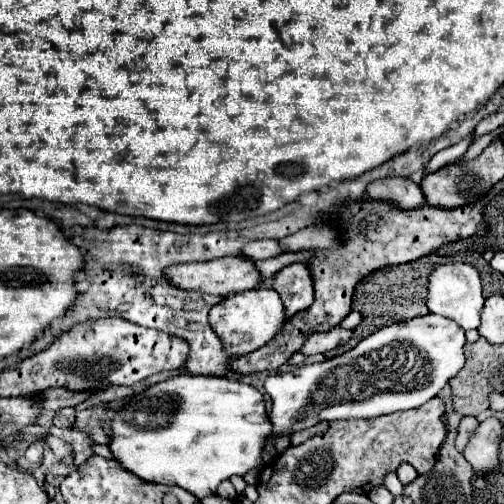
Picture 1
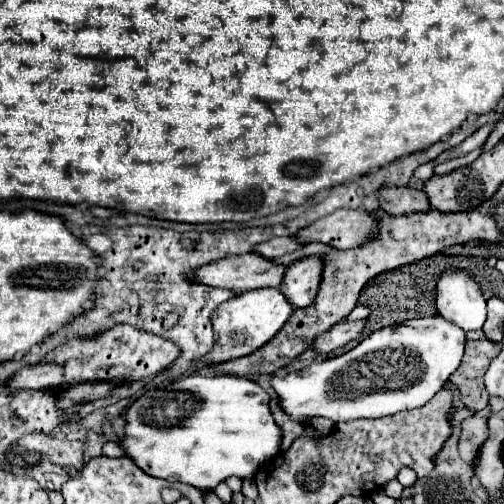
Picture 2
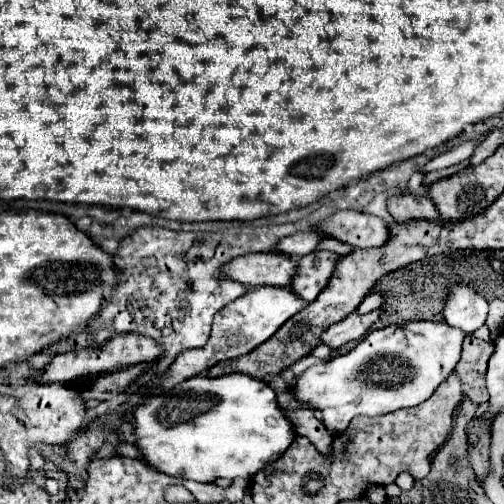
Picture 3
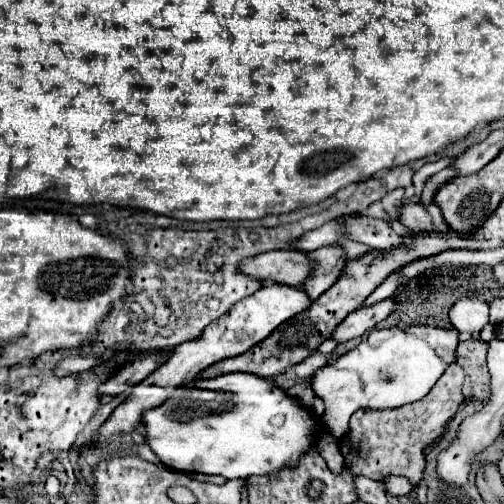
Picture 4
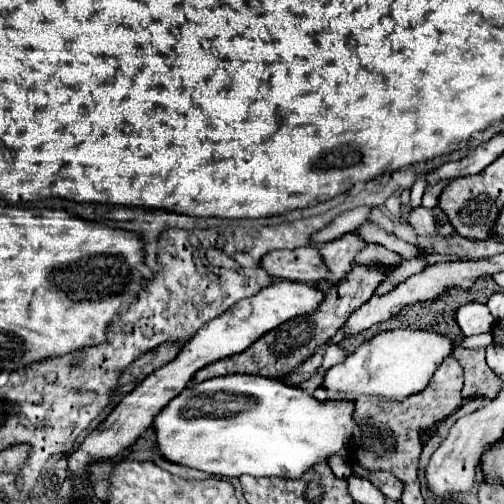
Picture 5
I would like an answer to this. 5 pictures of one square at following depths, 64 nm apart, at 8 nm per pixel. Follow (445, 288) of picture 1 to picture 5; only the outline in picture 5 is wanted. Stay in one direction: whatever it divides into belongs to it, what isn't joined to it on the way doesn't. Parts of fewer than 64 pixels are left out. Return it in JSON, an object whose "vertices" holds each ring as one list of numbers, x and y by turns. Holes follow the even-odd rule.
{"vertices":[[470,302,470,304,464,304,456,310,456,322,458,322,464,336,474,336,474,334,490,332,494,318,492,318,486,304]]}

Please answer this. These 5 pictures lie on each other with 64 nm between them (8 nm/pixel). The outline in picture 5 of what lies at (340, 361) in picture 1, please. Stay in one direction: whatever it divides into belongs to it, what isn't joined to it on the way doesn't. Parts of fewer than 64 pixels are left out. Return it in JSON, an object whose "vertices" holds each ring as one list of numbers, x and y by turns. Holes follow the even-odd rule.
{"vertices":[[386,330,372,336,360,348,346,356,344,362,332,366,322,380,328,400,352,400,358,396,378,396,386,400,404,400,422,392,438,366,452,354,454,342,448,336,430,330]]}

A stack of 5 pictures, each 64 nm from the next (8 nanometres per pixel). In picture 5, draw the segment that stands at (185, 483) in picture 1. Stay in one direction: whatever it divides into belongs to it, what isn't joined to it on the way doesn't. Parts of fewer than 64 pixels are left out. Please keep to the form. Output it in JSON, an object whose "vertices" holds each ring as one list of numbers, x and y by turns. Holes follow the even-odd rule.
{"vertices":[[230,374,206,380,202,384,188,384,160,410,158,416,154,416,152,426,156,430,160,454,174,464,198,468,224,478,238,478,242,474,300,478,304,470,312,468,320,460,328,460,334,454,350,462,348,450,360,436,360,428,354,422,352,412,352,402,318,402,306,390,286,386,280,380,250,374]]}

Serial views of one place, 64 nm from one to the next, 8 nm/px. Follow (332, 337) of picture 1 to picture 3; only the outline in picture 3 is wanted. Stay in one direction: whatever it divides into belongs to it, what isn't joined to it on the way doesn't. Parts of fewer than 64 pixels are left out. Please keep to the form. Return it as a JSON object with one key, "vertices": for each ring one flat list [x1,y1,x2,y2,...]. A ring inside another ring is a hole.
{"vertices":[[374,310,370,314,358,316,358,314,350,314,344,320,332,324,324,334,322,334,322,344,330,346,332,350,340,348,342,344,350,342,350,340,360,340,364,338,364,334,370,330,370,326,380,318,380,310]]}

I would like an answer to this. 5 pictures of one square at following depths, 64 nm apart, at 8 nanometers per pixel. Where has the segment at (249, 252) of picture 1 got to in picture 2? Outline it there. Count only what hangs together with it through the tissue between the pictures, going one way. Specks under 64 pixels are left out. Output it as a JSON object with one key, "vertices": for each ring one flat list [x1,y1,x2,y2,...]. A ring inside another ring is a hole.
{"vertices":[[270,238,262,244,256,244,252,248,252,252,262,258,280,258,284,254,298,250,298,248,302,248,302,244,296,244,294,238]]}

